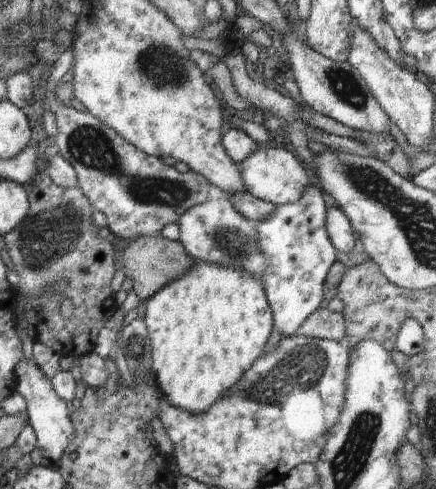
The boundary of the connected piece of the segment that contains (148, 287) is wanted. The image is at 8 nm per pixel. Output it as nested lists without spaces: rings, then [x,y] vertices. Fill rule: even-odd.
[[[162,234],[156,237],[137,237],[137,239],[122,240],[122,247],[118,249],[120,263],[124,267],[125,277],[132,279],[133,289],[139,301],[145,301],[164,289],[168,283],[180,279],[186,271],[190,271],[196,260],[184,249],[179,241],[164,238]]]

